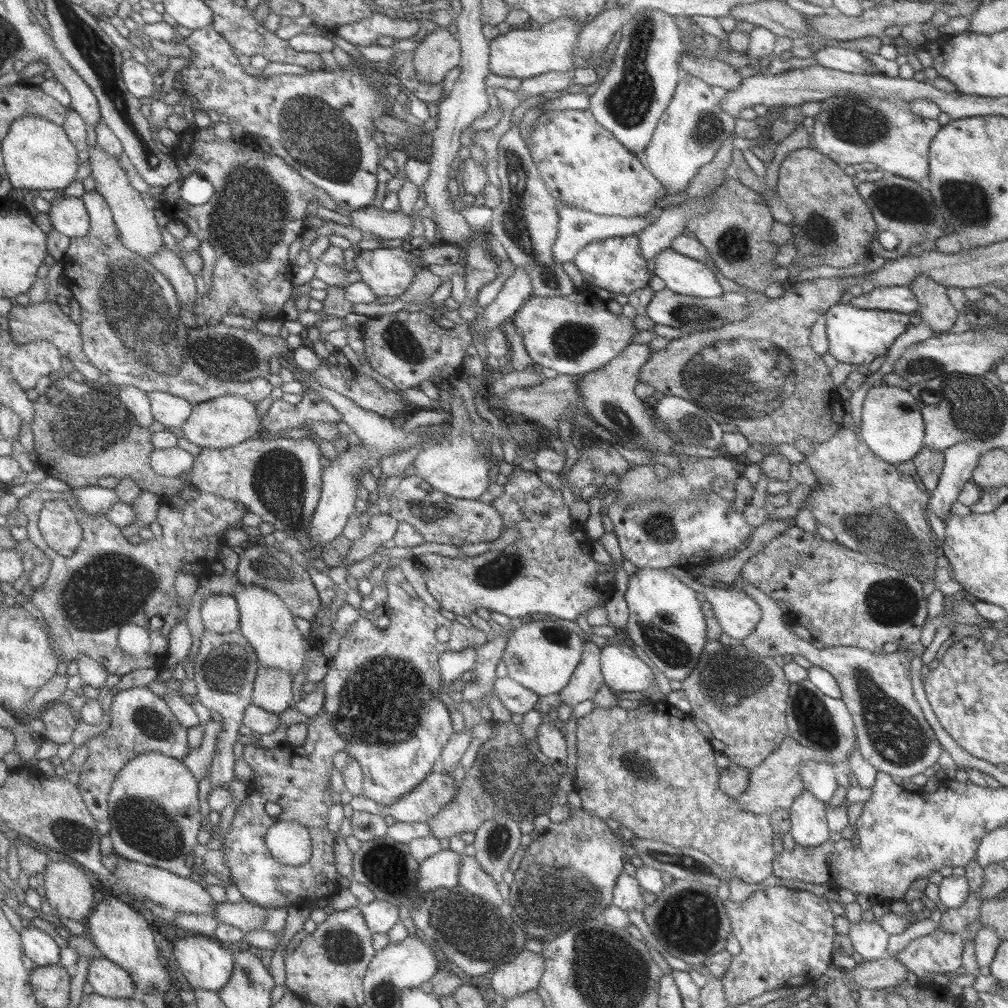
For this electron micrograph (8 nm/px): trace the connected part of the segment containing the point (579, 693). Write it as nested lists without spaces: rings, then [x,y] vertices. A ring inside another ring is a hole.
[[[591,640],[585,642],[581,661],[570,677],[568,685],[558,693],[560,705],[565,704],[574,708],[596,696],[596,692],[603,686],[600,655],[601,648],[598,645]]]

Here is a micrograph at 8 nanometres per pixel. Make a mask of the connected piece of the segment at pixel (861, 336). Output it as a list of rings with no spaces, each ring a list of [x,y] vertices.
[[[836,303],[826,310],[828,352],[838,363],[875,367],[884,353],[910,324],[910,315],[894,311],[856,308],[850,304]]]

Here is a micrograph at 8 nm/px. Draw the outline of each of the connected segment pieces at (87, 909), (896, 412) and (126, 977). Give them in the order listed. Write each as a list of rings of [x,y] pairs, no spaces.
[[[70,860],[52,861],[44,872],[46,903],[62,918],[82,921],[94,908],[94,884]]]
[[[887,384],[871,387],[862,405],[860,434],[866,446],[888,464],[902,464],[919,454],[923,447],[925,424],[920,405],[910,389]]]
[[[106,956],[90,961],[88,982],[98,994],[108,998],[135,998],[137,984],[129,970]]]

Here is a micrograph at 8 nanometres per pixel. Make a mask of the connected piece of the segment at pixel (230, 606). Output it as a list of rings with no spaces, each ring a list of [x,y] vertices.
[[[212,594],[203,604],[206,630],[220,635],[238,633],[242,628],[240,606],[233,595]]]

